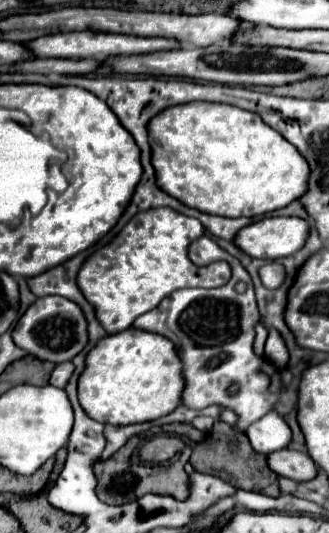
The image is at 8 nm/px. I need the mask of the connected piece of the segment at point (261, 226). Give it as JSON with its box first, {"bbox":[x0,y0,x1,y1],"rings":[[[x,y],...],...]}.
{"bbox":[234,217,308,259],"rings":[[[264,217],[234,237],[234,243],[256,259],[280,259],[306,243],[308,223],[300,217]]]}

